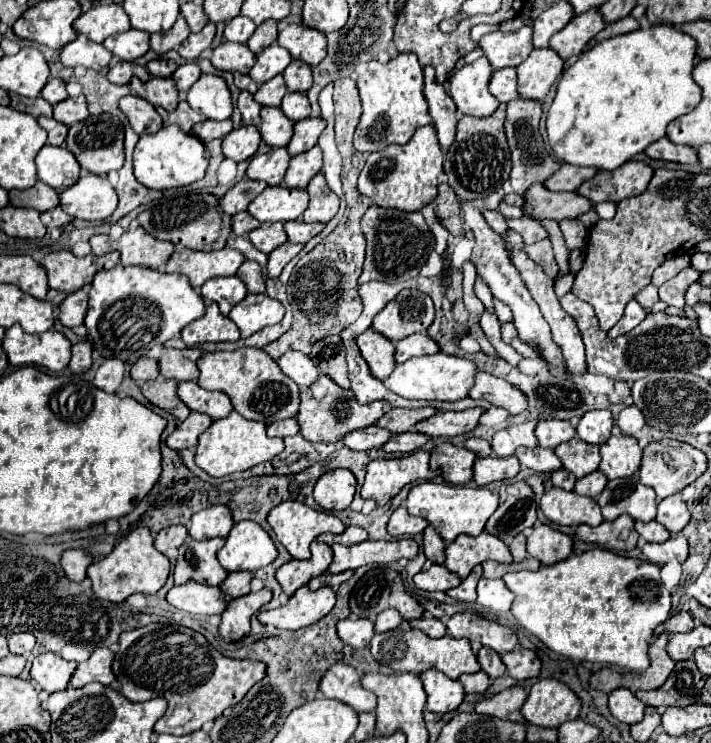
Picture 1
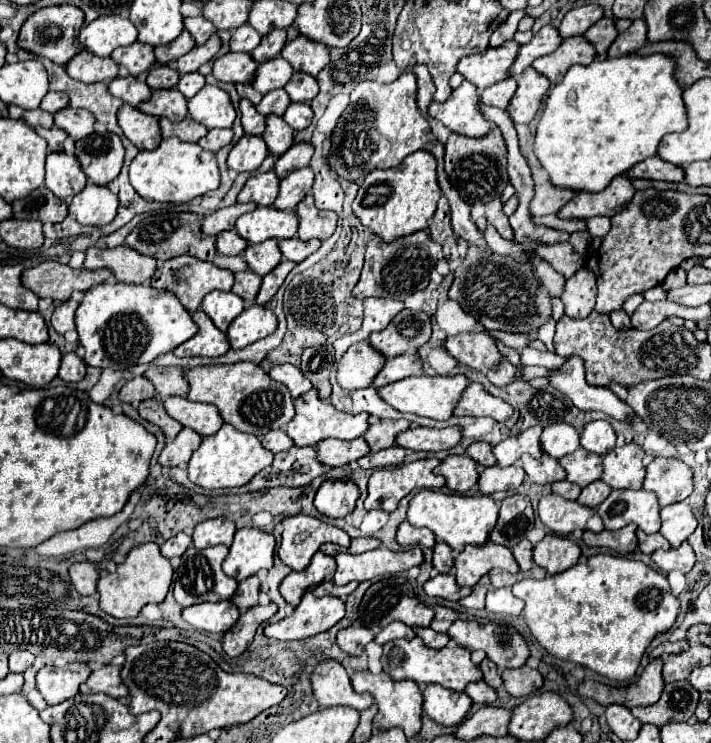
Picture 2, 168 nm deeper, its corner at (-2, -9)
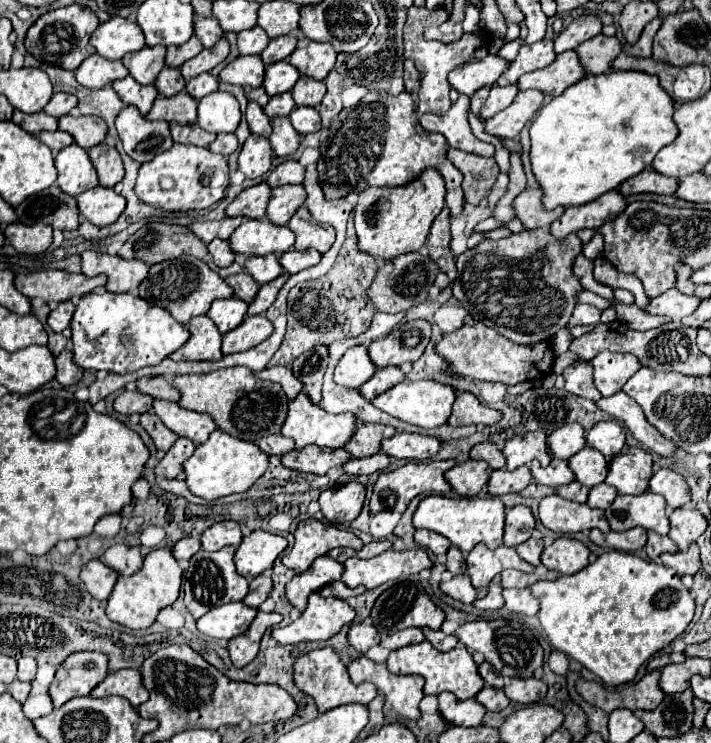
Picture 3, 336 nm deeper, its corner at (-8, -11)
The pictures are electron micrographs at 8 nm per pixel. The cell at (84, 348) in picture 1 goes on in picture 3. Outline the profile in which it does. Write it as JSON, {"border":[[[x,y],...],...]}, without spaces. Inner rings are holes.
{"border":[[[64,349],[56,355],[56,381],[62,385],[76,385],[82,377],[82,369],[74,363],[72,351]]]}

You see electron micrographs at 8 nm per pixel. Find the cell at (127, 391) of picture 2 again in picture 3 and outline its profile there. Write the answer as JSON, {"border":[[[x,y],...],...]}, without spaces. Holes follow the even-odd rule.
{"border":[[[122,391],[114,401],[114,409],[120,415],[134,415],[134,413],[142,415],[152,409],[152,397],[142,395],[140,391]]]}

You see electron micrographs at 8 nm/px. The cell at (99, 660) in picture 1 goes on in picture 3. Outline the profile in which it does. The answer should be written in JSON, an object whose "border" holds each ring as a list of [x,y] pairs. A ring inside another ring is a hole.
{"border":[[[122,669],[122,671],[110,673],[90,695],[92,697],[120,695],[120,697],[126,697],[134,707],[140,707],[148,699],[148,691],[142,687],[140,671],[136,669]]]}

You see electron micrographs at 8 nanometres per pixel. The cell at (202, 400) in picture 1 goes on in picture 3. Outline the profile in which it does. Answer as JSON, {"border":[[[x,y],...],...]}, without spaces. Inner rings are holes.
{"border":[[[154,399],[152,411],[170,431],[174,431],[178,437],[190,439],[194,445],[204,443],[208,435],[216,429],[216,423],[206,413],[192,413],[188,409],[178,407],[178,403],[172,401]]]}

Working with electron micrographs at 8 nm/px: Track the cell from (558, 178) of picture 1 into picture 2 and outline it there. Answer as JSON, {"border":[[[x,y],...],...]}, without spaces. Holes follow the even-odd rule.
{"border":[[[550,181],[536,185],[536,195],[530,203],[530,211],[534,217],[558,213],[570,199],[574,197],[572,189],[554,189]]]}

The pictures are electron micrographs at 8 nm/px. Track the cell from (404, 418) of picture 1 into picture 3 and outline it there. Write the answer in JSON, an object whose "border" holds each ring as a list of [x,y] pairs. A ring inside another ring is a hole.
{"border":[[[360,425],[344,449],[352,457],[370,457],[380,451],[380,443],[386,437],[392,437],[394,429],[386,425]]]}

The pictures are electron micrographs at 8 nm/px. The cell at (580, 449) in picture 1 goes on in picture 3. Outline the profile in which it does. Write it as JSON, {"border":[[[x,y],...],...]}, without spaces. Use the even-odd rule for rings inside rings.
{"border":[[[584,447],[582,451],[578,451],[576,455],[570,457],[568,463],[570,463],[570,469],[574,471],[576,479],[580,483],[584,483],[586,487],[594,487],[606,479],[608,461],[600,451],[592,449],[592,447]]]}

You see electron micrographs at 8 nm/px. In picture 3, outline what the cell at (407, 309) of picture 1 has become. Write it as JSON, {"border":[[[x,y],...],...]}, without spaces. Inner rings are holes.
{"border":[[[408,321],[390,335],[376,339],[368,347],[368,355],[372,363],[382,369],[388,365],[400,367],[402,363],[414,363],[426,349],[430,341],[430,323],[428,321]]]}

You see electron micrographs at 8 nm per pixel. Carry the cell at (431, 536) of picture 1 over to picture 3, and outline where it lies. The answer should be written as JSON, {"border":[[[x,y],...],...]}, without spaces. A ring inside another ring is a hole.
{"border":[[[450,547],[448,553],[446,553],[446,569],[452,573],[452,575],[462,575],[466,573],[466,559],[462,555],[462,551],[458,551],[456,547]]]}

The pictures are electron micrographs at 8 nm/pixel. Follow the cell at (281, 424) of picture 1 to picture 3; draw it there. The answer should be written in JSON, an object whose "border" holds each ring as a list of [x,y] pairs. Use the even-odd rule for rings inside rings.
{"border":[[[276,433],[276,435],[268,435],[264,439],[260,439],[260,449],[266,453],[266,455],[284,455],[288,451],[294,449],[294,443],[292,439]]]}

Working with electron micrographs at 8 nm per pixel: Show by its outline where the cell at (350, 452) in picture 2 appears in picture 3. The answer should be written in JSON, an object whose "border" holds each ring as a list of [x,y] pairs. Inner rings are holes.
{"border":[[[308,445],[302,451],[288,451],[282,455],[282,465],[288,469],[304,471],[304,473],[314,473],[314,475],[324,475],[328,469],[344,465],[350,457],[344,449],[322,449],[316,445]]]}

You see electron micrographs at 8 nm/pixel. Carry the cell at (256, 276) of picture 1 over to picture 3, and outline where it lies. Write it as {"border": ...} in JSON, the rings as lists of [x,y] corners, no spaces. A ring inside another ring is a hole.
{"border":[[[242,271],[242,273],[238,273],[238,275],[230,275],[230,277],[226,279],[226,283],[234,289],[234,297],[242,299],[244,303],[250,303],[250,301],[256,297],[258,289],[260,289],[260,285],[258,285],[258,283],[250,277],[250,273],[246,273],[246,271]]]}

